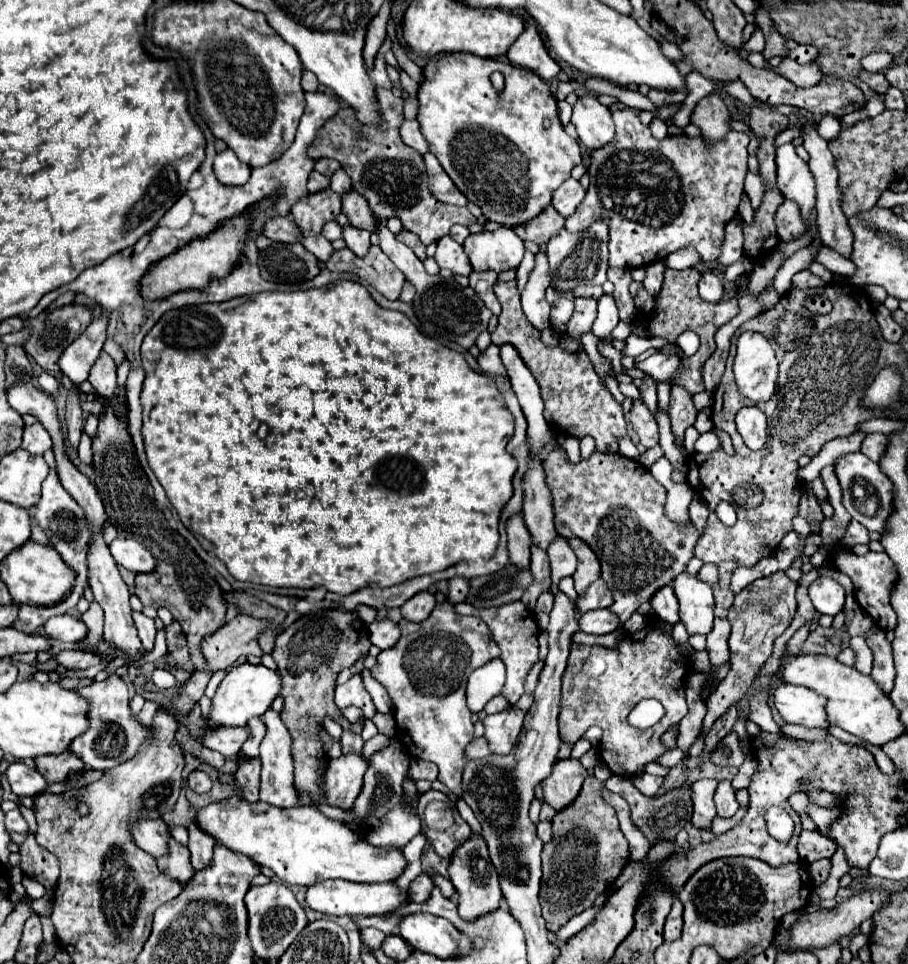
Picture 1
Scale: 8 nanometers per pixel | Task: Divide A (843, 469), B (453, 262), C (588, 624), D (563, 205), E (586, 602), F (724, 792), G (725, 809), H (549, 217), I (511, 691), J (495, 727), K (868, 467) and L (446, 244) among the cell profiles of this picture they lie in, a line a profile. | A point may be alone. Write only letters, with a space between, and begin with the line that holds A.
A K
B L
C
D
E
F G
H
I
J

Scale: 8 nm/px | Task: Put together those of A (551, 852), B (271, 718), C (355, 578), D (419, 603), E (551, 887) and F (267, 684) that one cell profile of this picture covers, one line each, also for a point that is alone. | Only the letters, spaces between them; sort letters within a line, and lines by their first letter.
A E
B
C
D
F

